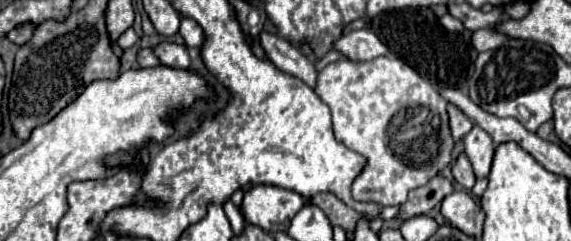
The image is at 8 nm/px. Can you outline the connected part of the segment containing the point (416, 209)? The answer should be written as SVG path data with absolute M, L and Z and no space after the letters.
M437 175L435 179L431 179L431 183L415 189L409 195L409 199L399 207L399 213L395 215L395 219L409 219L409 217L415 217L419 213L429 213L451 191L453 191L453 185L445 177Z

